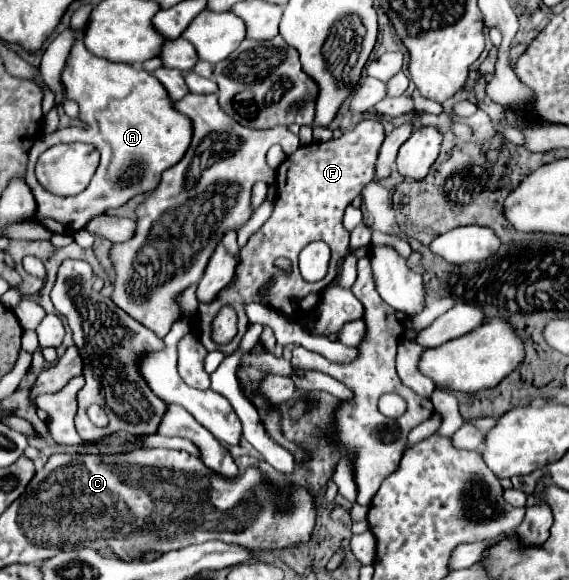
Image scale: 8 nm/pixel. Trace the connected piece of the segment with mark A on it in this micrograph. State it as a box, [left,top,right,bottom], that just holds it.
[26,41,194,235]

